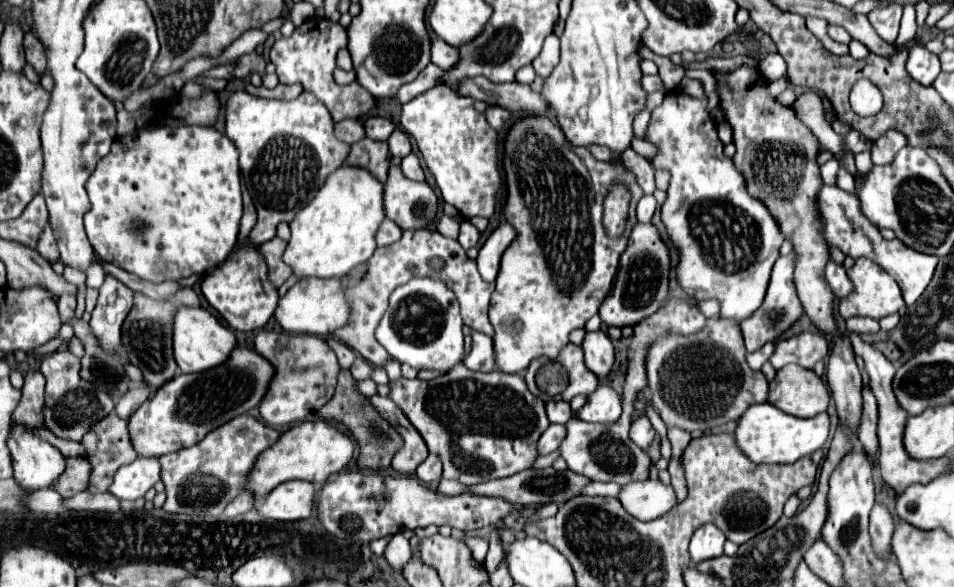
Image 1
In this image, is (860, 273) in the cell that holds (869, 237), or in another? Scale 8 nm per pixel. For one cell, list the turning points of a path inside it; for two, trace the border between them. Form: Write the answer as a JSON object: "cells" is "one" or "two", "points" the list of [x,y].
{"cells":"two","points":[[856,260],[860,257],[867,257],[884,269],[900,287],[905,306]]}

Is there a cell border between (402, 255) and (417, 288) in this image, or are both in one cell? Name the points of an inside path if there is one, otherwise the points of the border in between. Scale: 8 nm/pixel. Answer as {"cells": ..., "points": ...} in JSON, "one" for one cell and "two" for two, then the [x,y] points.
{"cells":"two","points":[[386,312],[390,295],[400,285],[405,285],[413,278],[432,278],[443,281],[454,292],[456,299]]}

